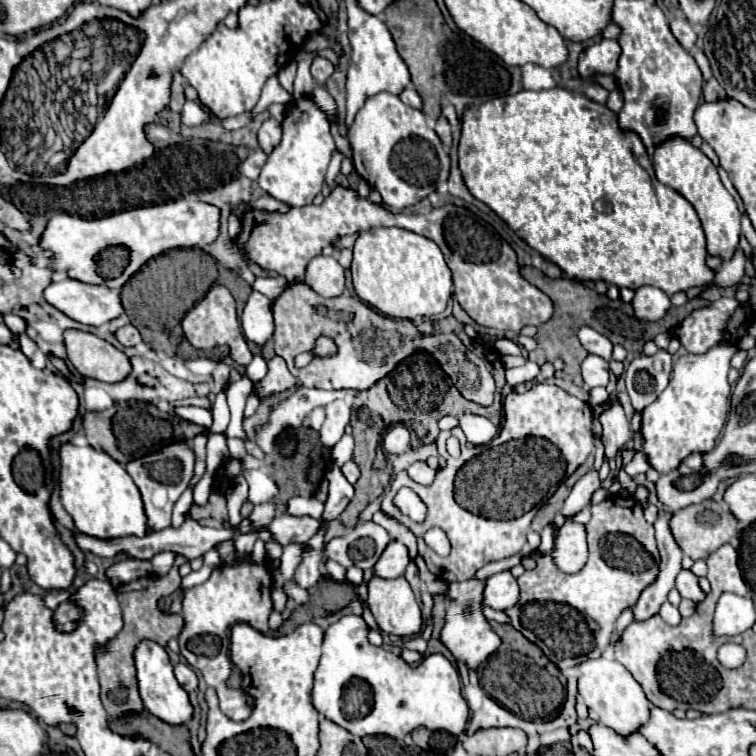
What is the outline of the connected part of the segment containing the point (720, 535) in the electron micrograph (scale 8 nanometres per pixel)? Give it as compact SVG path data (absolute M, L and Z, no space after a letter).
M704 500L700 504L692 504L674 512L670 520L670 530L686 556L690 556L692 560L706 560L712 552L716 552L722 544L730 542L738 534L736 522L738 520L734 520L734 514L726 508L726 504L716 500Z

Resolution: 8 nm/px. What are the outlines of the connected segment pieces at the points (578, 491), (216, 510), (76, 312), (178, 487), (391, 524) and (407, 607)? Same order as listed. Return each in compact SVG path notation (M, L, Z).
M596 470L588 472L586 476L582 476L582 478L576 482L576 486L572 488L570 496L566 498L566 502L564 502L564 506L562 506L562 516L566 516L566 518L576 516L584 506L588 506L592 494L594 494L598 488L600 488L600 480L598 480L598 472L596 472Z
M212 488L208 502L206 502L204 506L192 504L192 508L190 508L188 514L190 514L192 520L200 520L200 518L216 518L216 520L224 522L226 516L228 516L228 510L226 510L226 496L222 496L216 488Z
M65 271L54 272L52 282L48 288L44 290L44 298L46 298L52 306L56 306L58 310L62 310L66 316L74 318L76 322L88 324L88 326L102 326L102 324L106 324L106 322L118 318L118 316L124 312L118 290L72 280Z
M188 442L170 444L170 446L162 448L160 452L142 456L138 460L132 460L126 468L128 468L128 474L132 476L132 480L136 482L138 490L142 494L150 530L168 528L172 508L174 508L176 500L180 498L180 494L186 490L186 486L188 486L188 482L190 482L190 478L194 474L194 454L190 450L190 444Z
M382 510L374 514L374 522L376 522L376 524L380 524L382 528L386 528L394 540L404 542L404 544L408 546L408 550L410 550L412 560L416 558L416 554L418 554L418 552L416 552L416 536L414 536L414 534L412 534L404 524L400 524L396 518L392 518L392 516L384 514Z
M372 576L368 580L368 606L378 628L386 634L412 636L422 630L422 612L404 576L394 580Z

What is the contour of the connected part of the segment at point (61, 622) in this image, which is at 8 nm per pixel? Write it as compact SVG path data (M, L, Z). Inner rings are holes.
M62 602L54 610L52 620L60 632L74 632L74 628L78 628L78 624L82 620L82 608L74 602Z

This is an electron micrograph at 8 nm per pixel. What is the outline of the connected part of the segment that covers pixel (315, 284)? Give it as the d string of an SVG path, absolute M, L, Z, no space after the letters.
M316 256L306 270L306 284L322 298L336 298L344 292L344 268L332 256Z

